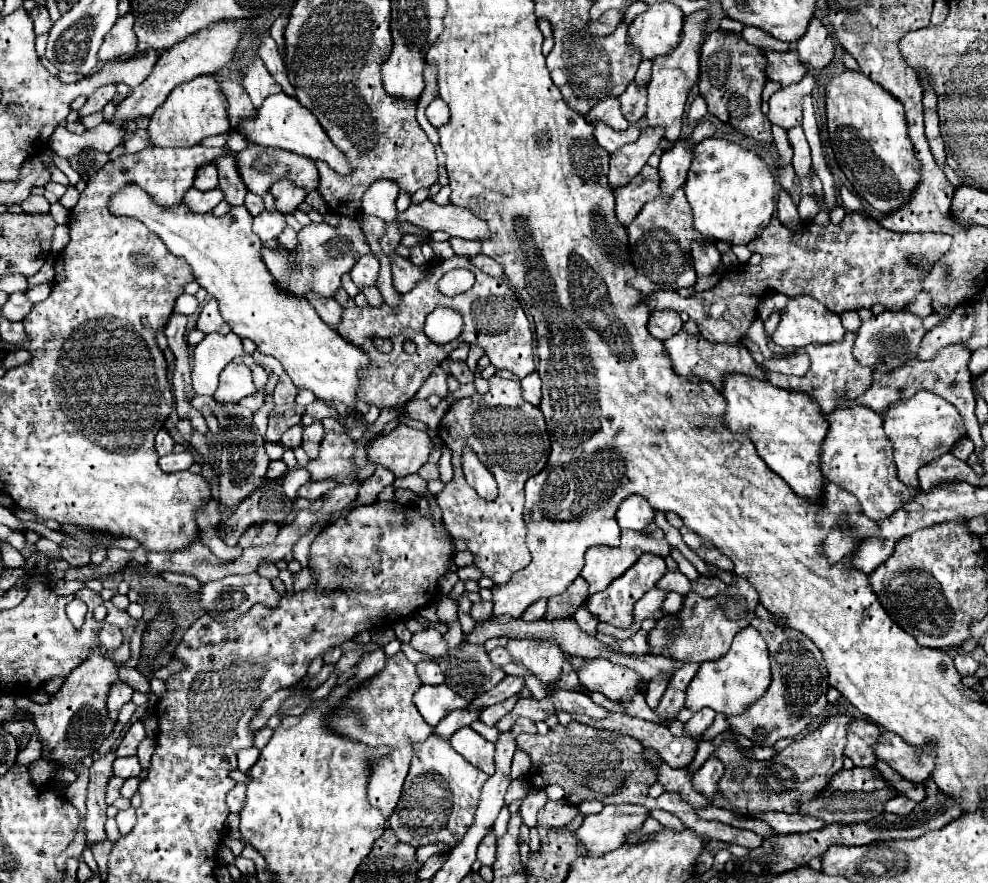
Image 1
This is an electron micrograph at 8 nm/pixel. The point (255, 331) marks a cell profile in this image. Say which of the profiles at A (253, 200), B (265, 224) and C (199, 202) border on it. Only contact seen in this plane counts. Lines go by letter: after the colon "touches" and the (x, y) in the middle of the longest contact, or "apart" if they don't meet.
A: touches (248, 211)
B: touches (255, 232)
C: touches (194, 210)

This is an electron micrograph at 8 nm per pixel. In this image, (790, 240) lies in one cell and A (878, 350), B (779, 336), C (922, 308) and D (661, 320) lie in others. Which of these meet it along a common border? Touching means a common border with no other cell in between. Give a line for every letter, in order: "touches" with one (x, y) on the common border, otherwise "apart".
A: touches (895, 310)
B: touches (817, 300)
C: touches (914, 300)
D: touches (666, 309)

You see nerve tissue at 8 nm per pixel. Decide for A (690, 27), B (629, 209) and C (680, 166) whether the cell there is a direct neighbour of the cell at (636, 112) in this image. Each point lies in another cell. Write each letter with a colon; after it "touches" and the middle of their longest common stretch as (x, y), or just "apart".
A: touches (646, 102)
B: apart
C: apart

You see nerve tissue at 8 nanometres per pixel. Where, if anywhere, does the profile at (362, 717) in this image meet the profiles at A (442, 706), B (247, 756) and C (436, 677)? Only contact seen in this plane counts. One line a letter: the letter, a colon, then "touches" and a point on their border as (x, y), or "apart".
A: touches (418, 711)
B: apart
C: touches (417, 674)

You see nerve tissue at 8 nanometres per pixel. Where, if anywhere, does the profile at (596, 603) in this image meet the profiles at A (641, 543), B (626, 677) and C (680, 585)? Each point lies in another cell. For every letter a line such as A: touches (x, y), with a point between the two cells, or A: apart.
A: touches (628, 569)
B: apart
C: touches (660, 577)

